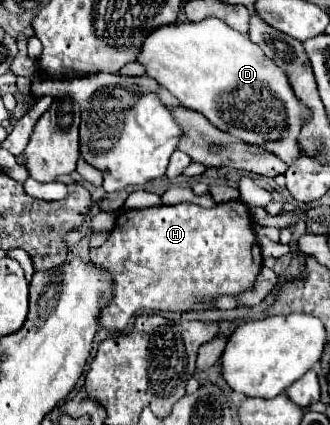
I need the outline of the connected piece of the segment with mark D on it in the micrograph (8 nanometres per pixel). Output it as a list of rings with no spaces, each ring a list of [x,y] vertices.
[[[210,17],[198,23],[168,23],[156,27],[136,59],[146,67],[146,75],[166,87],[182,107],[202,113],[222,131],[272,151],[284,163],[300,157],[296,137],[304,121],[310,119],[308,109],[296,99],[284,71],[268,59],[248,35]]]

